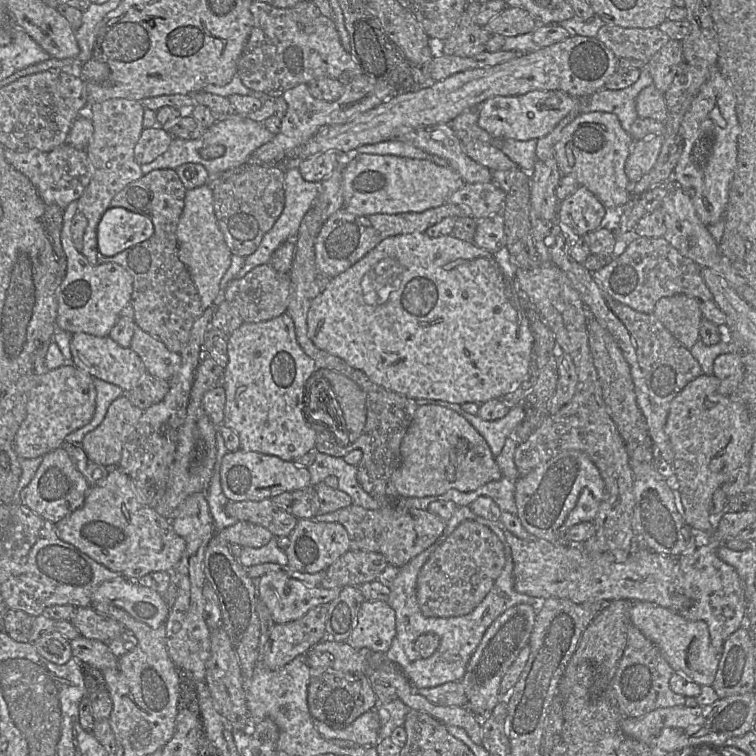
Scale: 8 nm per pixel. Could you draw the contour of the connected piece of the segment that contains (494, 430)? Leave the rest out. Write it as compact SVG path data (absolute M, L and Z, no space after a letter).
M518 405L511 408L503 418L487 421L478 415L473 415L463 410L463 417L485 439L494 457L497 457L501 453L506 439L524 420L525 414L526 412L523 405Z

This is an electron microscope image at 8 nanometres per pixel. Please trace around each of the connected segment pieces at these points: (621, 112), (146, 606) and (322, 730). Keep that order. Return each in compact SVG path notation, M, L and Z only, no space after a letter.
M644 68L640 72L639 79L627 88L620 90L603 88L595 92L588 99L580 99L585 101L585 106L581 111L598 111L615 114L624 130L630 134L632 124L639 117L636 99L643 89L651 86L653 83L654 81L650 72L647 68Z
M124 576L102 582L94 590L92 603L99 602L109 602L151 628L165 624L170 611L162 595Z
M376 709L365 712L344 729L335 729L323 722L316 722L316 729L327 740L342 739L360 746L376 746L381 739Z

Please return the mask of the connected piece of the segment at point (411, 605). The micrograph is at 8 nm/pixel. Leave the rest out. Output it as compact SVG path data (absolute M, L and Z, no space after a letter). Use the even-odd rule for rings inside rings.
M444 539L439 544L434 543L425 551L420 553L418 556L413 558L408 563L400 566L389 566L383 573L383 578L378 580L384 580L388 584L390 588L390 596L388 598L388 603L394 609L396 614L396 635L392 641L392 644L389 650L385 653L389 660L395 663L405 674L405 676L409 679L411 684L416 688L430 688L435 687L447 682L458 682L461 681L462 677L465 674L466 666L471 658L472 654L476 650L479 645L484 633L488 629L488 627L493 623L493 621L500 616L505 610L508 608L522 604L528 603L533 605L538 605L539 603L545 599L536 599L528 594L521 593L515 590L514 588L514 577L513 577L513 568L514 563L511 555L511 549L508 543L503 543L504 545L504 553L505 553L505 565L499 575L499 577L495 580L493 587L485 596L485 598L468 614L463 616L456 617L428 617L425 616L421 608L419 606L416 594L416 582L418 574L423 567L423 565L427 562L427 560L431 557L431 555L446 541ZM425 633L434 633L440 637L440 645L437 650L428 658L422 658L421 655L415 650L414 644L416 639Z

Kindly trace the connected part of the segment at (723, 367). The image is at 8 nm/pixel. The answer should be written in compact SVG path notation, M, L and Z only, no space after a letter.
M740 352L720 354L713 364L713 376L720 381L718 391L731 395L744 377L744 365Z

